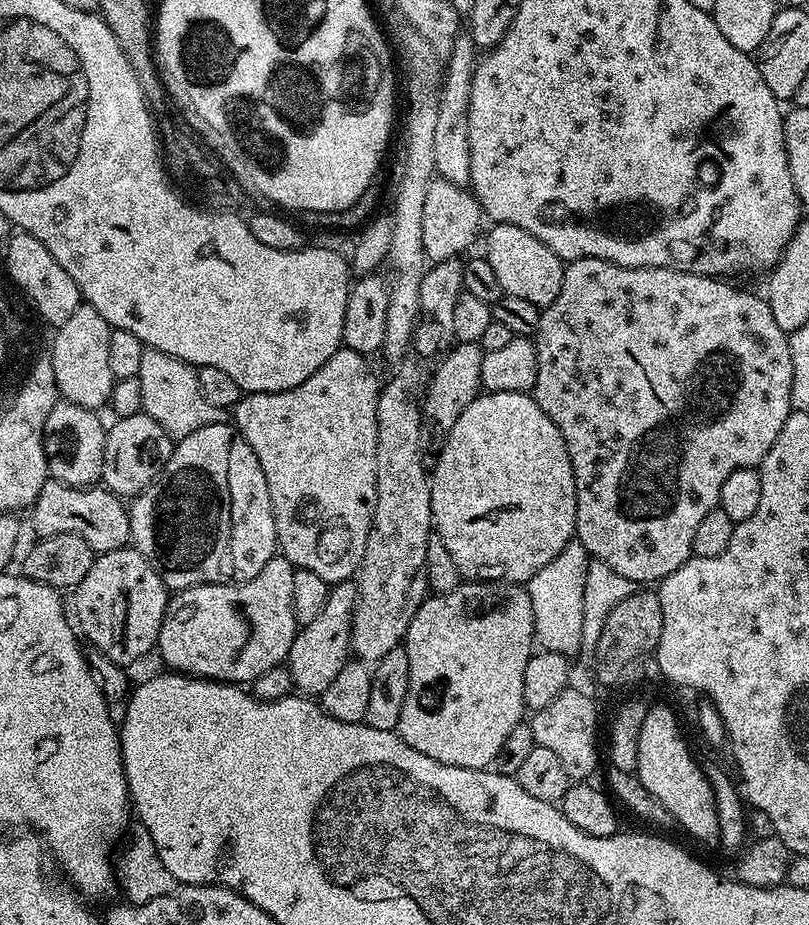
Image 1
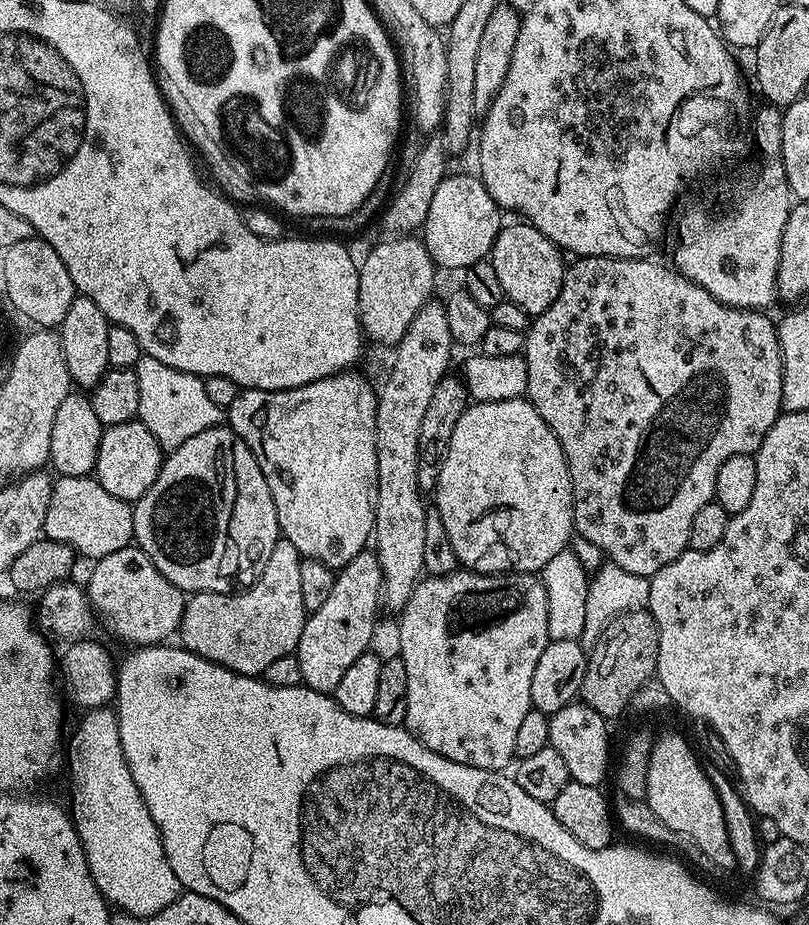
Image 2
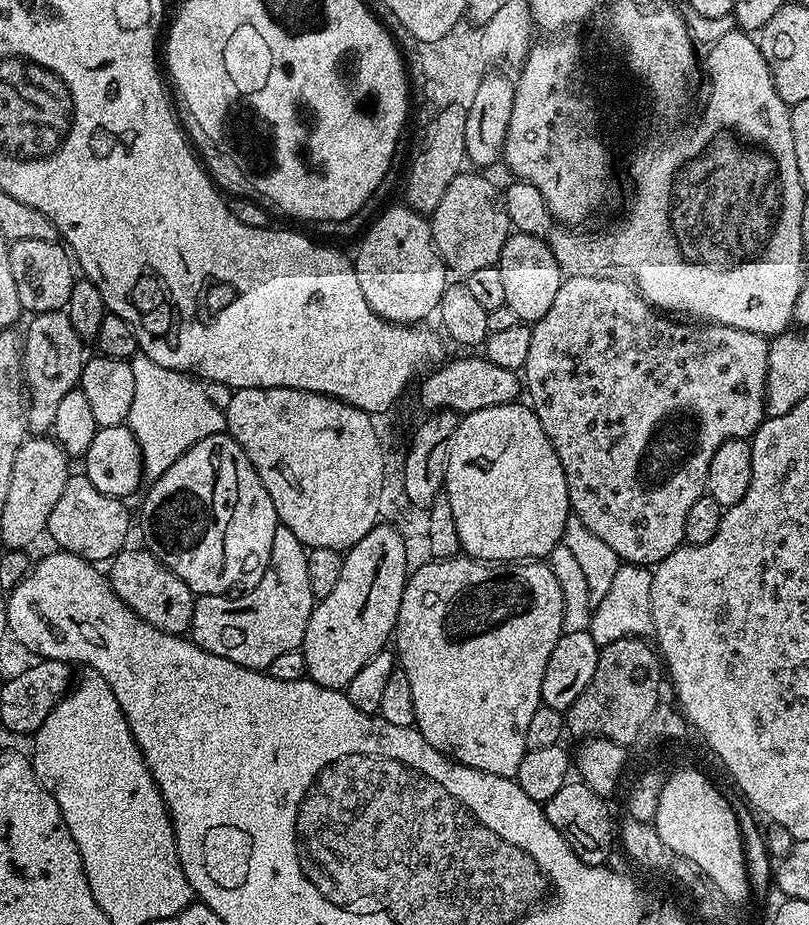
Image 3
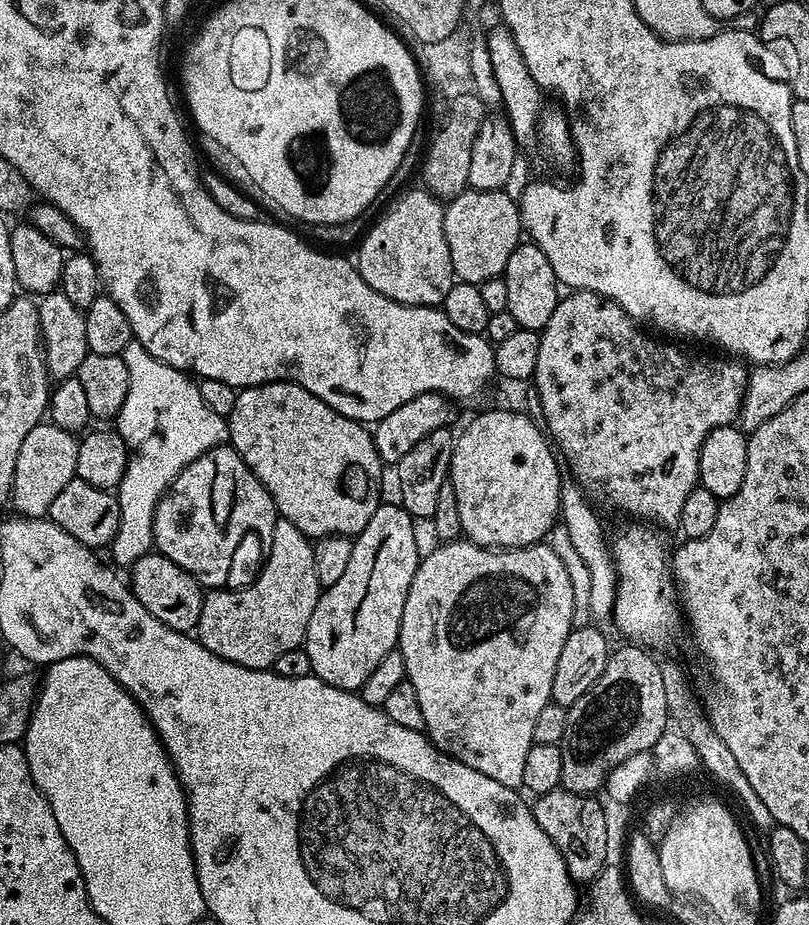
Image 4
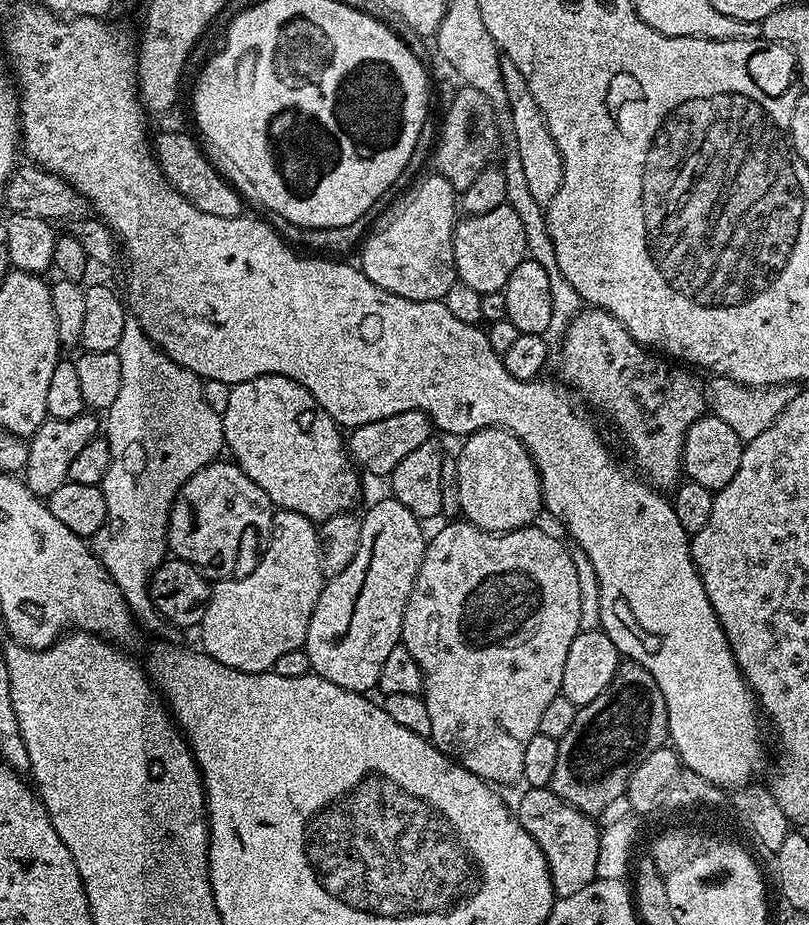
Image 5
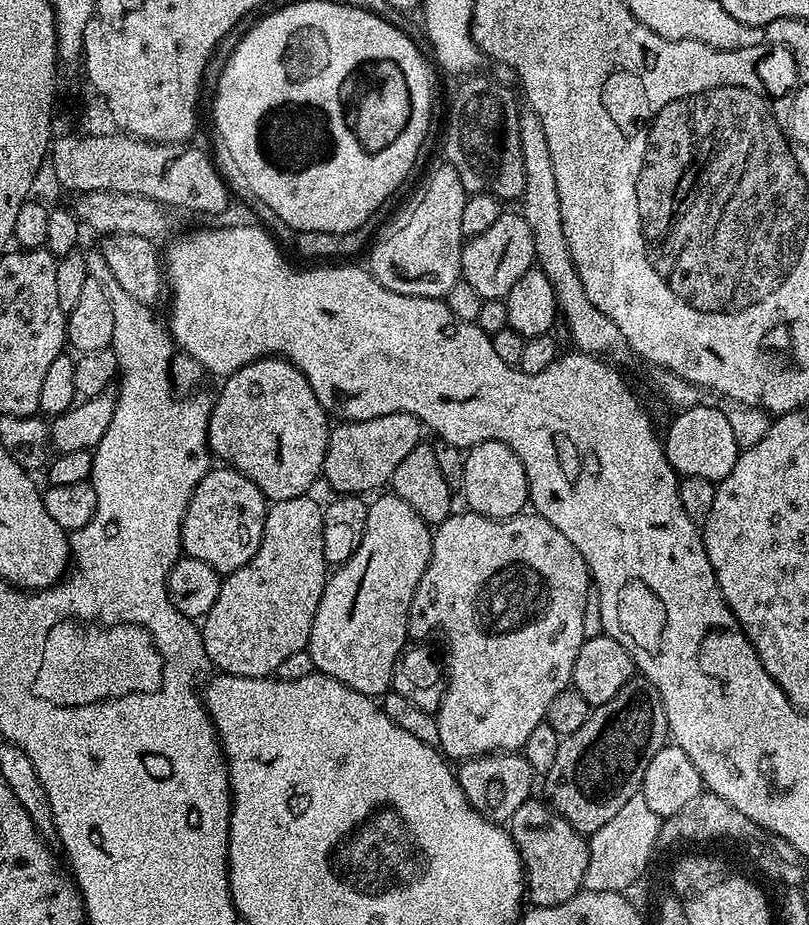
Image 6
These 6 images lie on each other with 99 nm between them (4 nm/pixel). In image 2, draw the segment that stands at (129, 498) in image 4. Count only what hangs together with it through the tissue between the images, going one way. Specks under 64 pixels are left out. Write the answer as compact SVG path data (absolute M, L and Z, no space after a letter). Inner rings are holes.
M141 355L136 366L136 377L138 378L138 419L140 423L154 434L154 438L160 443L161 449L171 450L182 446L186 438L194 438L194 434L202 434L202 430L210 430L217 427L222 420L222 408L216 405L216 400L208 396L208 388L201 377L174 370L174 366L166 366L166 362L158 362L158 358Z

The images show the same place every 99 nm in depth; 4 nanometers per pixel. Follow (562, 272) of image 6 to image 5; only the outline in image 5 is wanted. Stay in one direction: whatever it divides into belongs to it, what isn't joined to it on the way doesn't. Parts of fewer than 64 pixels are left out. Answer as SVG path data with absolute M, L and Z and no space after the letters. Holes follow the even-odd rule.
M507 58L501 59L502 86L506 86L506 98L510 106L510 118L514 118L514 134L518 141L518 154L516 160L520 164L520 176L524 179L524 188L540 203L540 206L547 206L558 194L558 186L562 186L562 174L564 163L562 154L550 134L550 126L546 126L546 118L534 102L534 94L530 94L530 86L526 78Z

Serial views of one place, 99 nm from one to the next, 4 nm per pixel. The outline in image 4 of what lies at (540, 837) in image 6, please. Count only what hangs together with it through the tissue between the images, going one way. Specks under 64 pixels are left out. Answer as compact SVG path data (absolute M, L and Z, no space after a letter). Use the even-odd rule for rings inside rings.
M561 786L553 792L535 797L531 805L534 818L542 830L558 846L562 858L566 862L566 870L570 878L580 886L587 885L596 879L596 875L609 863L607 858L606 814L604 805L596 801L595 795L579 796L568 792Z

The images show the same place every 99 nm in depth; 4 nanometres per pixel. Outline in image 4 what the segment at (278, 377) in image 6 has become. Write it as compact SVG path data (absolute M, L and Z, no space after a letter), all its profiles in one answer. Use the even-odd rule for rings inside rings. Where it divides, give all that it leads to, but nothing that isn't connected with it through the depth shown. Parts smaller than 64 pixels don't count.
M275 380L272 384L259 384L253 388L241 388L235 393L235 396L236 401L232 404L232 413L227 413L226 416L228 440L231 447L235 448L242 458L242 462L246 462L246 466L256 475L258 482L262 482L262 486L268 491L274 502L277 513L283 519L294 522L294 526L298 526L298 530L302 530L302 534L306 534L310 538L321 536L356 537L366 526L366 522L370 522L370 518L374 518L374 510L378 510L382 503L382 497L380 497L382 461L376 449L376 443L372 440L372 432L359 420L346 418L330 406L326 406L326 402L322 402L322 398L314 398L314 394L310 394L310 390L306 390L297 384L289 384L283 380Z

